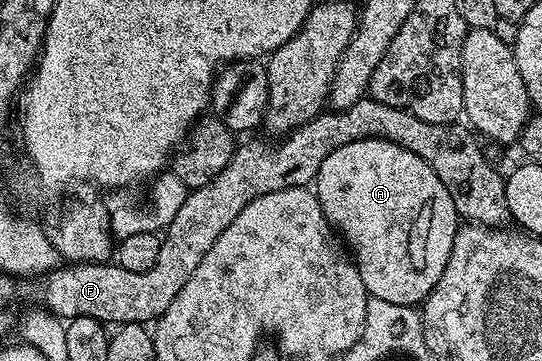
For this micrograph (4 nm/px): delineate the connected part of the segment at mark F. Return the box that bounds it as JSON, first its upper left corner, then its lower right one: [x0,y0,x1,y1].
[30,95,511,327]

